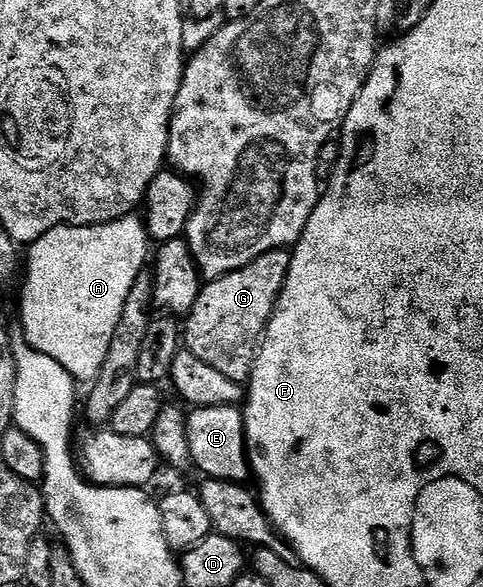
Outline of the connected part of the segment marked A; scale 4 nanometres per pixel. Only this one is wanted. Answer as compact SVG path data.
M139 215L107 221L103 225L58 225L53 231L41 235L41 239L33 242L25 253L23 302L19 305L19 317L27 344L55 359L76 382L95 381L101 363L105 363L117 319L121 319L121 307L125 307L125 299L129 299L137 275L148 264L147 245L147 226Z

